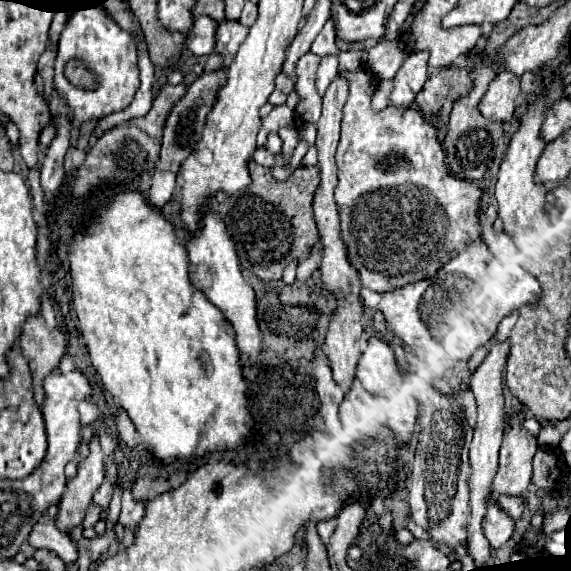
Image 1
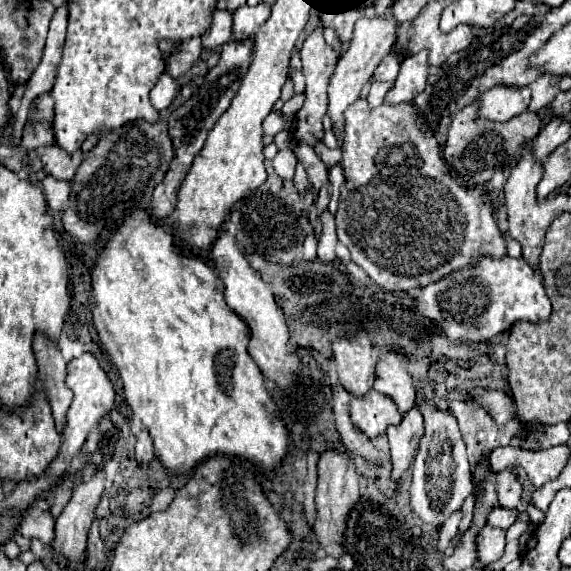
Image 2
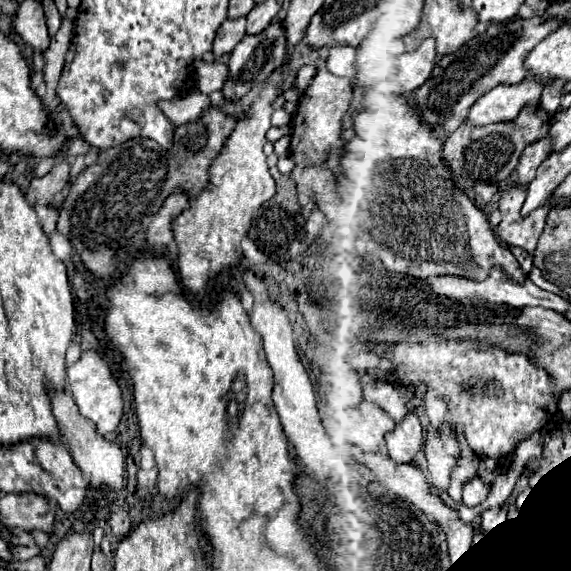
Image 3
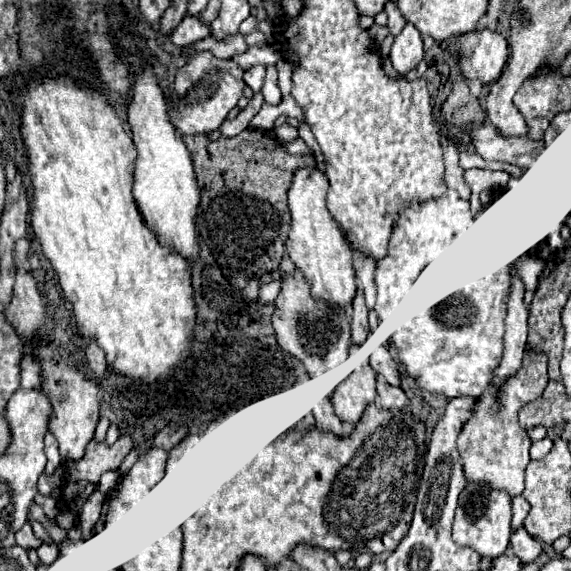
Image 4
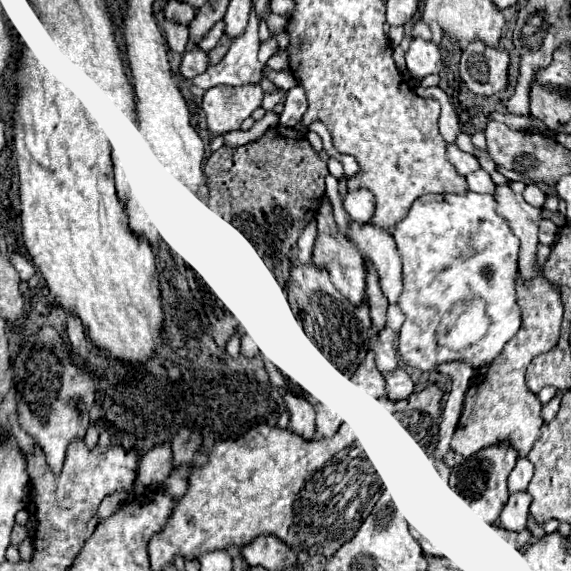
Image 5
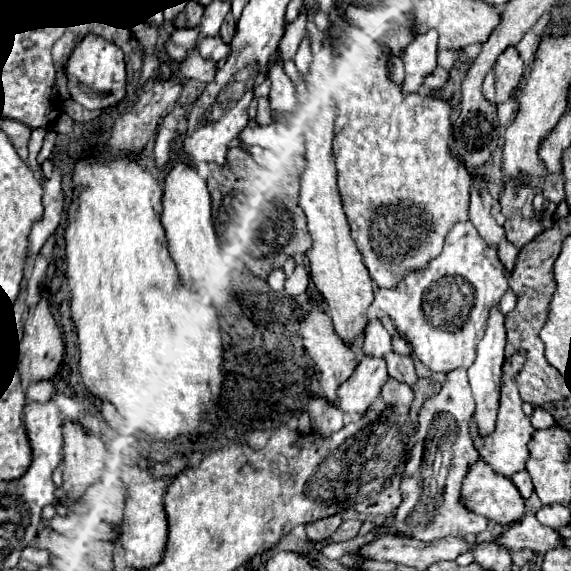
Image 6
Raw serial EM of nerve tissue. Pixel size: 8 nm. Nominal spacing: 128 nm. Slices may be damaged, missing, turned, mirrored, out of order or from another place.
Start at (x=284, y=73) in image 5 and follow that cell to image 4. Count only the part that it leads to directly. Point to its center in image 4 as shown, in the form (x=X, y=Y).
(x=235, y=46)

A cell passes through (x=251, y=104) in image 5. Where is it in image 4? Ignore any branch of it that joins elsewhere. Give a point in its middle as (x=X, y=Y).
(x=209, y=87)

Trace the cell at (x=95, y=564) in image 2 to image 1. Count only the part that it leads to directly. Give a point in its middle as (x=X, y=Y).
(x=95, y=514)

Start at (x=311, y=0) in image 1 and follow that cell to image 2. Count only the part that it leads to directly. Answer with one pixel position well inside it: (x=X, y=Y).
(x=319, y=61)

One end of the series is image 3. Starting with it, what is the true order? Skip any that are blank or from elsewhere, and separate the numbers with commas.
3, 2, 1, 6, 4, 5

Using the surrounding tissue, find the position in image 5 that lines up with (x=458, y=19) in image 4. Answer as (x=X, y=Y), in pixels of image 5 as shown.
(x=470, y=40)

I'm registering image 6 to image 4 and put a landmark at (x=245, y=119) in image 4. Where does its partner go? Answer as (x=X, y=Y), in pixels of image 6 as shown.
(x=248, y=135)

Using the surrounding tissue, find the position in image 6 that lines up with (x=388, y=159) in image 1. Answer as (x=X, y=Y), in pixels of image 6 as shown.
(x=393, y=155)

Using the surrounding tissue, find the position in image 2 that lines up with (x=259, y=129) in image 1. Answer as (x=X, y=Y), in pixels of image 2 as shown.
(x=264, y=124)

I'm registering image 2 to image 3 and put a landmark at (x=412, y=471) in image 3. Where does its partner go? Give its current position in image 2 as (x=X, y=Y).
(x=417, y=476)

